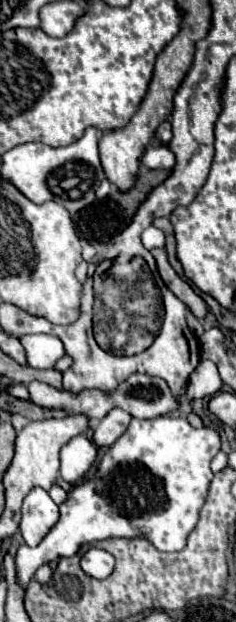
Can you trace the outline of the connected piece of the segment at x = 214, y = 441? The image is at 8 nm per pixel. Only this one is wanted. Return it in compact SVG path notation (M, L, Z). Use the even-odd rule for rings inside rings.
M156 417L148 421L132 419L126 433L116 439L116 443L104 453L96 473L82 483L74 485L68 491L66 501L60 505L60 519L50 529L50 533L36 545L28 547L22 545L16 553L16 569L20 585L26 587L28 581L34 577L36 569L44 563L50 563L60 557L72 557L84 543L102 541L110 537L144 537L150 541L158 551L180 551L184 549L188 533L196 527L200 509L206 501L210 481L214 477L210 469L212 457L220 451L220 435L212 427L192 427L184 417Z

